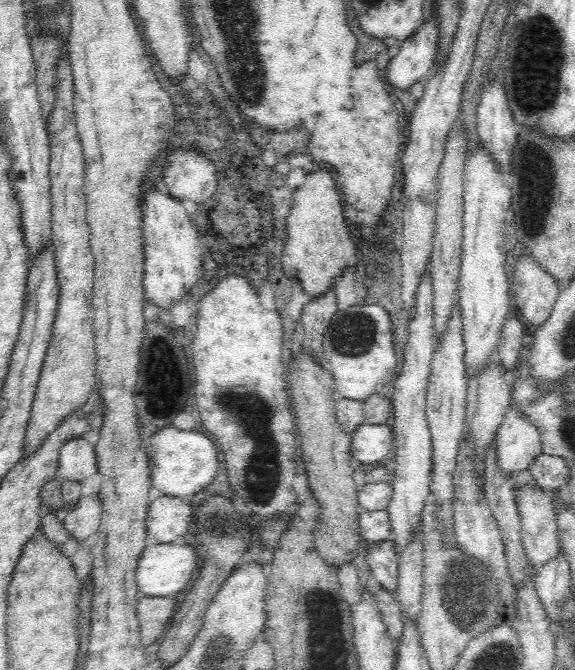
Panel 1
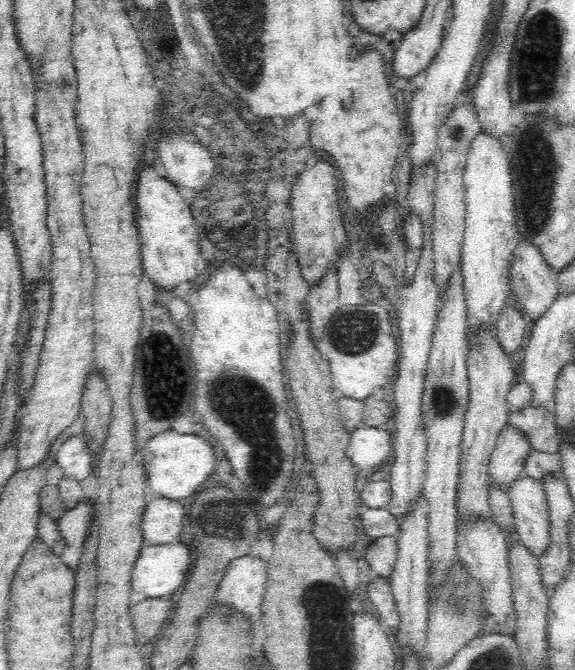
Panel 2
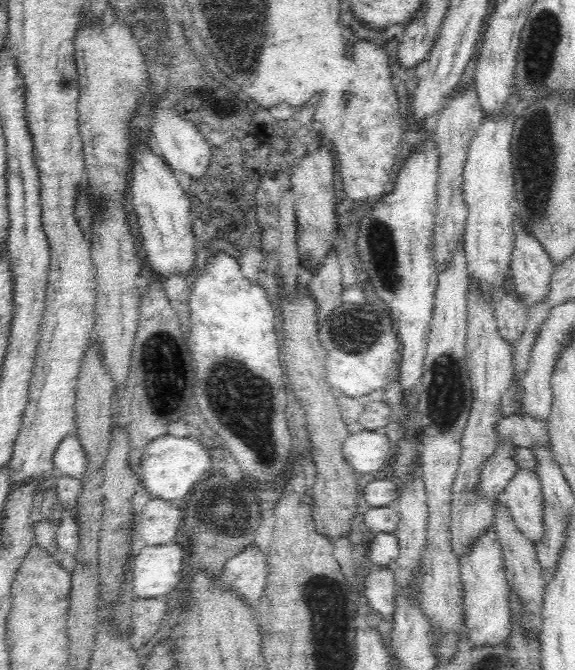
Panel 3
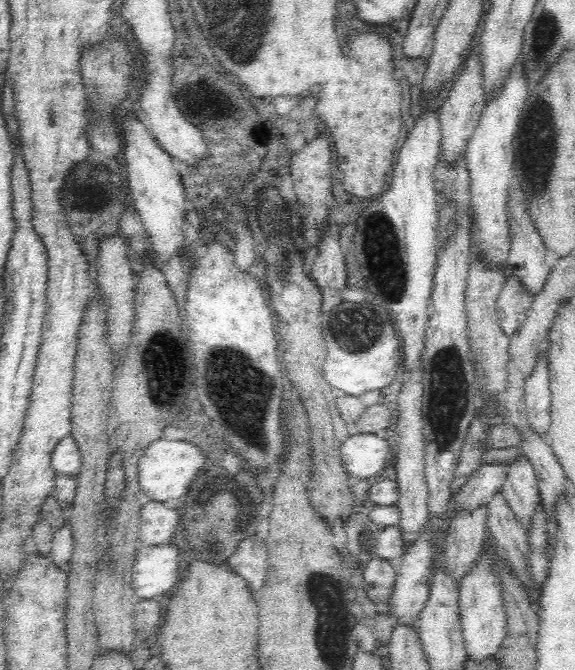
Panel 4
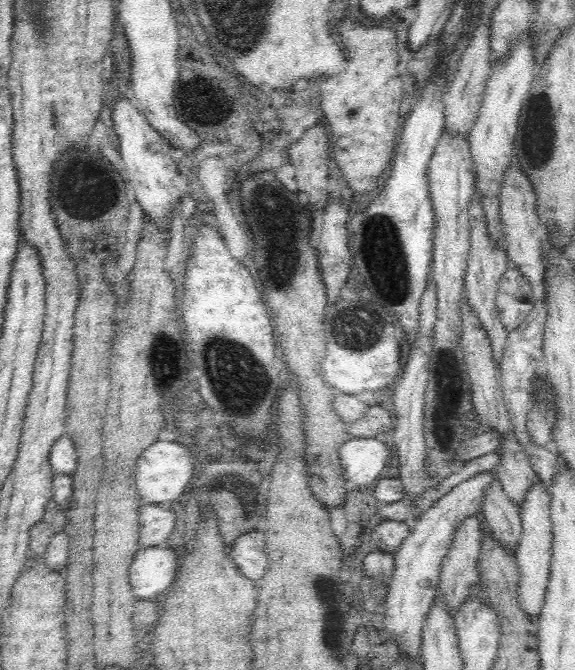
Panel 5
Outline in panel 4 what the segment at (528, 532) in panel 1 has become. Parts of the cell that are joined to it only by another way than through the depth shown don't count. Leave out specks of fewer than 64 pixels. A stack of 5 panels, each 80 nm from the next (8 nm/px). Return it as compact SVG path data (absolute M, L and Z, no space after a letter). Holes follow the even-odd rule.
M520 454L517 460L506 464L501 492L516 518L524 525L530 524L538 502L539 487L533 466L524 455Z

